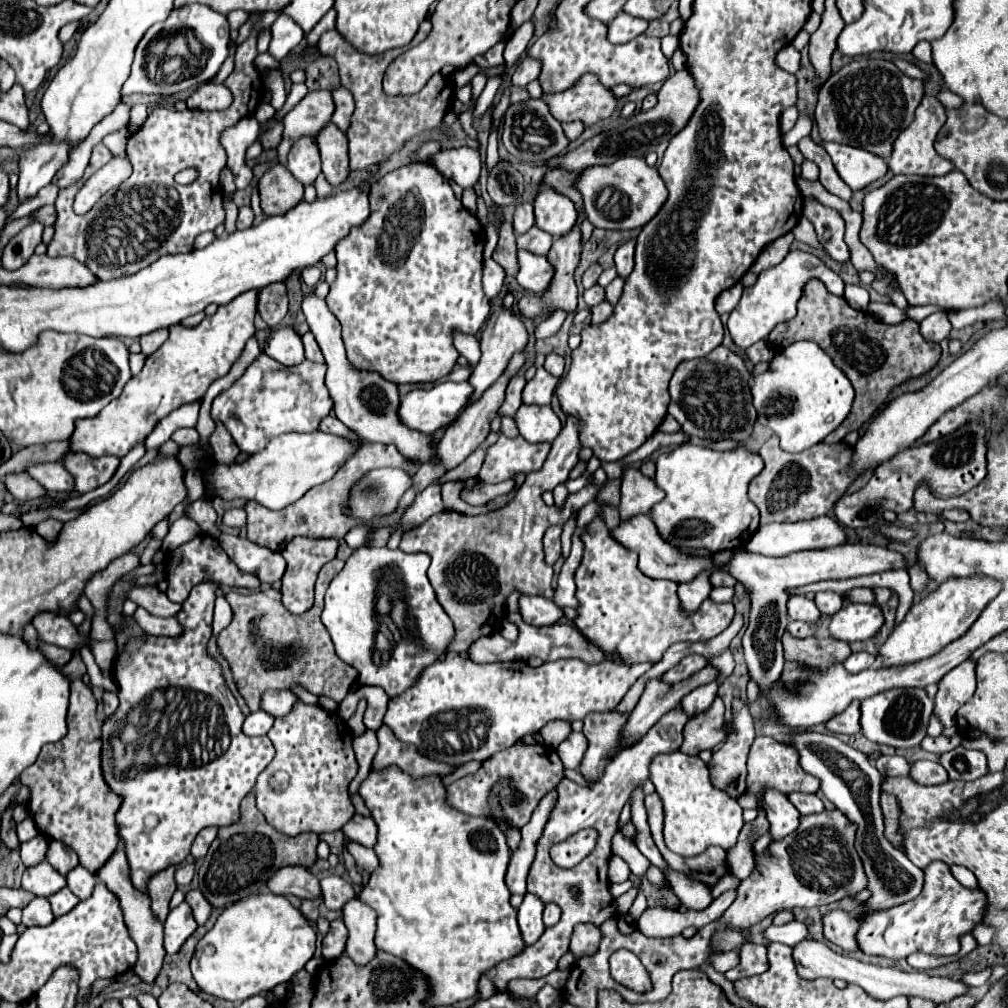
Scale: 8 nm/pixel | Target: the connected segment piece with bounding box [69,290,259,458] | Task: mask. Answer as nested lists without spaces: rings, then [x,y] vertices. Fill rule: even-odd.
[[[247,290],[245,294],[239,294],[233,302],[219,306],[213,316],[205,316],[201,320],[201,324],[197,324],[193,328],[187,328],[183,324],[169,326],[169,338],[161,344],[161,348],[157,352],[147,356],[143,370],[125,384],[121,396],[115,398],[105,410],[101,410],[101,414],[93,416],[93,418],[81,418],[75,422],[75,432],[69,438],[69,452],[73,452],[73,454],[83,452],[91,458],[99,458],[105,454],[123,458],[131,448],[135,448],[137,444],[143,444],[143,440],[151,434],[151,430],[155,428],[155,424],[161,418],[165,418],[169,412],[177,410],[179,406],[183,406],[187,402],[203,398],[209,384],[229,372],[231,364],[241,354],[245,342],[255,334],[253,320],[257,314],[257,300],[259,300],[259,290]]]

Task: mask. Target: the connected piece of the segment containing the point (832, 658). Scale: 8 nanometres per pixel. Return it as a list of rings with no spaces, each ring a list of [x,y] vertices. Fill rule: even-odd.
[[[785,632],[781,640],[787,662],[805,662],[825,668],[833,666],[835,662],[845,662],[845,658],[851,654],[849,644],[835,638],[793,638]]]

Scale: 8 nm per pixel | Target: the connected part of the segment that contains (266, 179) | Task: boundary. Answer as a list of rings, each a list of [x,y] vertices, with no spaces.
[[[277,164],[259,180],[259,196],[265,216],[283,216],[303,200],[303,186]]]

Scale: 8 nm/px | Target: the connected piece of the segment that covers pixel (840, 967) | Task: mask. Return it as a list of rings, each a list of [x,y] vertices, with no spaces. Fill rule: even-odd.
[[[803,940],[799,942],[797,946],[793,946],[793,960],[799,968],[799,976],[801,978],[821,978],[821,976],[829,976],[829,978],[843,978],[851,984],[857,984],[861,986],[867,994],[871,994],[873,998],[879,998],[879,1000],[889,1000],[893,996],[921,996],[921,998],[927,998],[927,1000],[933,1000],[935,1004],[937,1002],[947,1002],[951,998],[955,998],[957,994],[965,994],[967,992],[967,986],[959,980],[953,980],[953,978],[933,978],[925,972],[901,972],[901,970],[895,970],[895,968],[881,968],[881,966],[875,966],[875,964],[865,964],[857,958],[851,958],[851,956],[843,956],[843,954],[837,954],[833,952],[827,944],[823,942],[817,942],[817,940]]]

